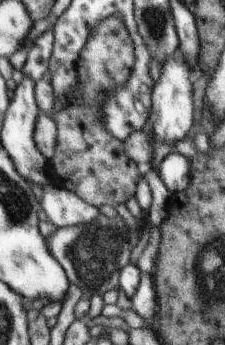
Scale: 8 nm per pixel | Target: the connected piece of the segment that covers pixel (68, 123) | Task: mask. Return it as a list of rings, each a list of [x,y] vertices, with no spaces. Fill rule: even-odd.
[[[119,16],[106,18],[93,30],[92,37],[76,64],[81,95],[54,115],[57,123],[57,148],[49,160],[52,175],[58,179],[58,185],[67,187],[79,198],[96,207],[126,204],[135,195],[137,179],[143,171],[124,153],[123,141],[110,135],[99,121],[103,95],[110,95],[112,88],[127,82],[134,62],[135,47],[123,21]]]

